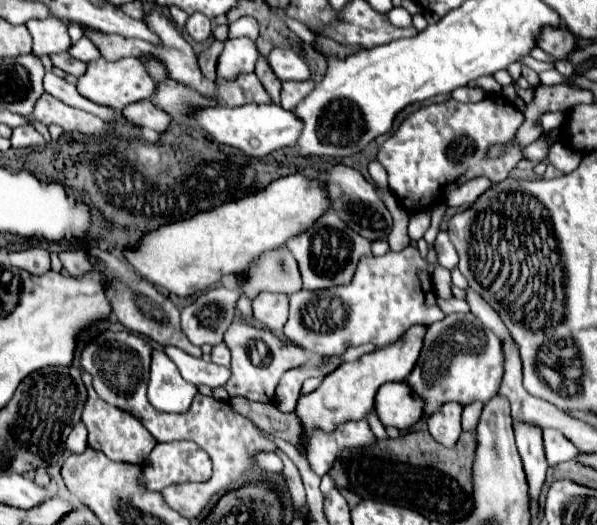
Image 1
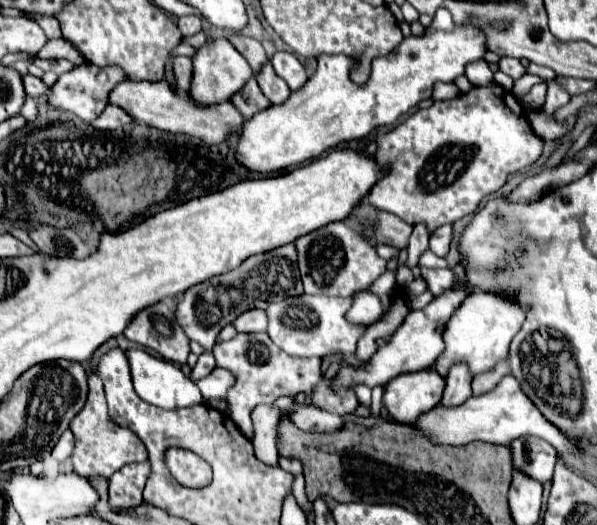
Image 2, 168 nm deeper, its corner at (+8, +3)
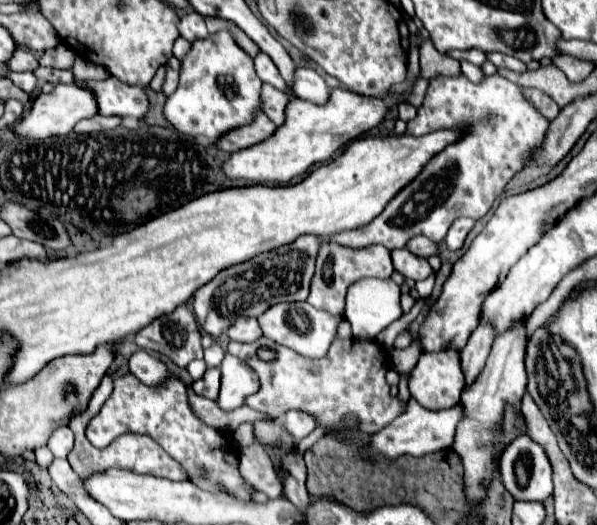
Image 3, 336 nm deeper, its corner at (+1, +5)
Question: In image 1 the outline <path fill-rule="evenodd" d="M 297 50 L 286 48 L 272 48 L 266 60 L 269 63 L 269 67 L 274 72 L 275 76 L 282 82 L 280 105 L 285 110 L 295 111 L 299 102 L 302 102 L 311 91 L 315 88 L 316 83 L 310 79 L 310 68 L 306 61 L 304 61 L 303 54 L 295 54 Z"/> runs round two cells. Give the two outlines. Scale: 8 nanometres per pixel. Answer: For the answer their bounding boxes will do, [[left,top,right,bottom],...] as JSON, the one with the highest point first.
[[266,48,310,82],[280,79,316,111]]

